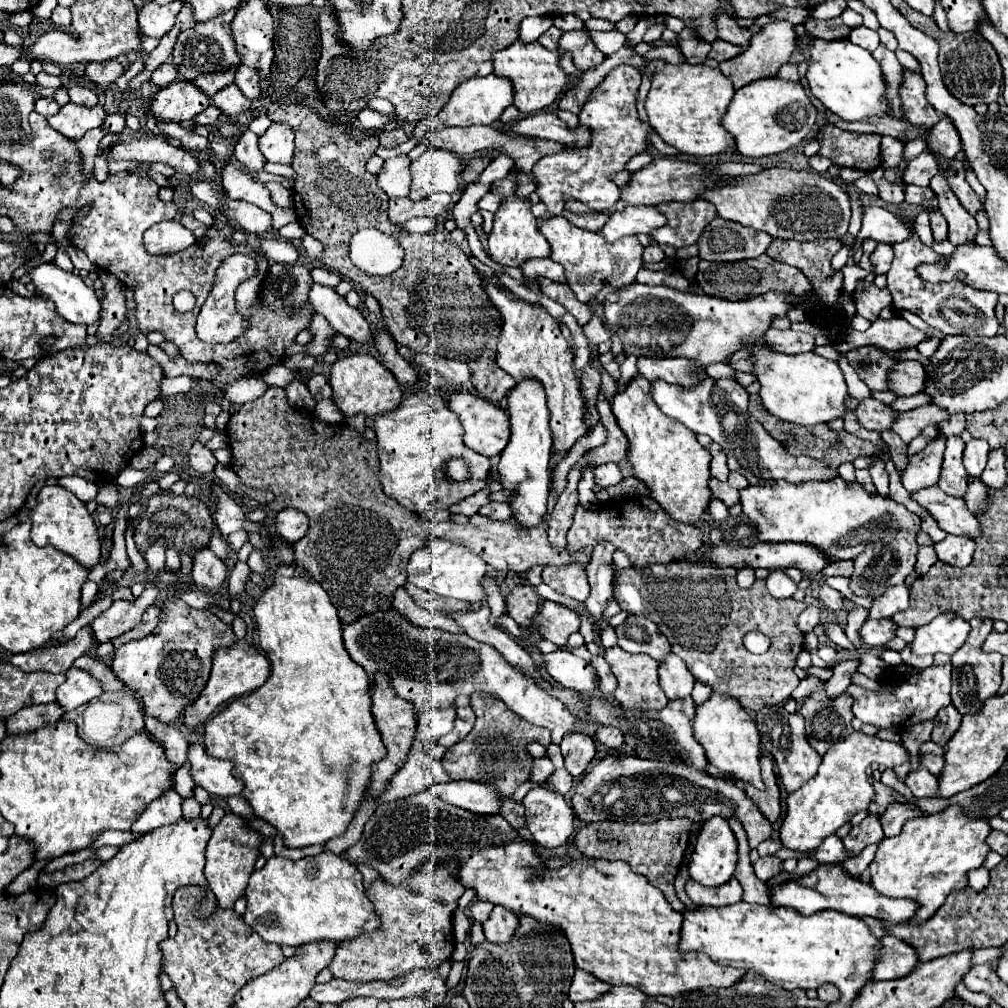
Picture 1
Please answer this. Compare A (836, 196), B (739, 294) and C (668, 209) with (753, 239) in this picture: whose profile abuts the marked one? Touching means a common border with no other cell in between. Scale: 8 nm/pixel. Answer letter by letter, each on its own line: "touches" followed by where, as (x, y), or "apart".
A: touches (745, 226)
B: touches (732, 261)
C: touches (704, 228)

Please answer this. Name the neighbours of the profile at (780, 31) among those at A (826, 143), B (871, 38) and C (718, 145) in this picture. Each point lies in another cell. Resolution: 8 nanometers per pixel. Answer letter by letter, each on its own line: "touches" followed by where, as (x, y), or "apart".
A: apart
B: apart
C: touches (727, 78)

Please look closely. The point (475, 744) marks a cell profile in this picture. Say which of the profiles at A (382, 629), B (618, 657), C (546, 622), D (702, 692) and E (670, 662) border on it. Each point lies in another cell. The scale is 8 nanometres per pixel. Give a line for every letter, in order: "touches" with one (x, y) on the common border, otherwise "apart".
A: touches (514, 712)
B: apart
C: apart
D: apart
E: apart

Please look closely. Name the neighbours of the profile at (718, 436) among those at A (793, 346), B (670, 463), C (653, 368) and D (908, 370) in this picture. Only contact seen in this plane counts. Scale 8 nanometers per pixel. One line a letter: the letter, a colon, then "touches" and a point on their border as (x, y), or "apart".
A: apart
B: touches (667, 415)
C: touches (679, 385)
D: apart

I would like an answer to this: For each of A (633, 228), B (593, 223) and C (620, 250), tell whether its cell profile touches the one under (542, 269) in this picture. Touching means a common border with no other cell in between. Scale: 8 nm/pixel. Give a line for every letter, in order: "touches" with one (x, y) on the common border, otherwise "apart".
A: apart
B: apart
C: touches (561, 266)

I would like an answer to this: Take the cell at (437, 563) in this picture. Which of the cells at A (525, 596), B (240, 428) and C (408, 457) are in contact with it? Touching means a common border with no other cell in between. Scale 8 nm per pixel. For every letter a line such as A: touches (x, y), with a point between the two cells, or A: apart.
A: apart
B: touches (451, 542)
C: apart

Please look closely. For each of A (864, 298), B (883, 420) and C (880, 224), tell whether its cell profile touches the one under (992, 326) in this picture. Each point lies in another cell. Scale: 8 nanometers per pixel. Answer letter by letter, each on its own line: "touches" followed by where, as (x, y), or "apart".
A: touches (890, 295)
B: apart
C: touches (903, 240)

